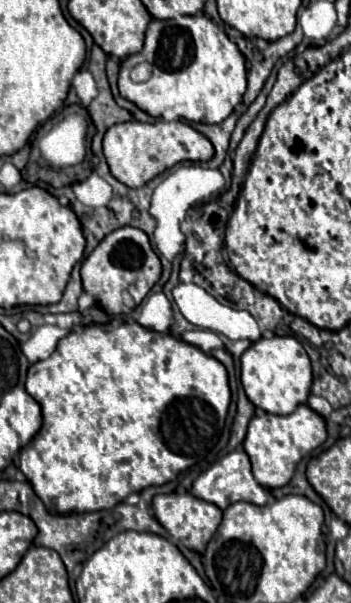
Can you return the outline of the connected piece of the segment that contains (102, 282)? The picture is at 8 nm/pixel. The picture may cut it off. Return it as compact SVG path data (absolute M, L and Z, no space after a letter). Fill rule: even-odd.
M123 226L107 234L103 242L81 264L83 288L91 292L109 314L131 312L133 306L137 306L149 294L153 284L159 280L159 276L161 276L161 262L149 244L149 236L133 226ZM125 290L131 296L133 304L123 300Z

